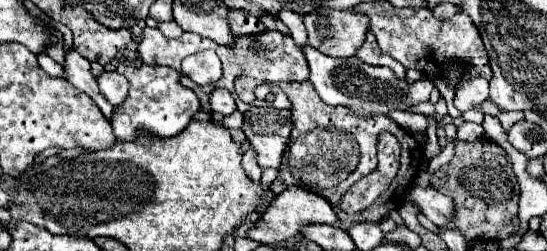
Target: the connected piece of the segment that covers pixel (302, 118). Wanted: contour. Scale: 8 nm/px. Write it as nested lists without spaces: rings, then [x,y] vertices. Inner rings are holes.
[[[311,81],[279,83],[279,87],[293,103],[291,109],[293,131],[287,145],[287,153],[283,153],[279,175],[271,183],[275,195],[279,195],[291,185],[309,189],[313,193],[323,195],[335,209],[337,217],[345,219],[345,213],[339,211],[339,201],[355,181],[359,181],[361,177],[373,171],[373,155],[375,155],[377,139],[383,131],[395,135],[397,141],[401,143],[401,171],[403,171],[401,177],[415,177],[423,161],[423,149],[409,131],[395,125],[387,115],[371,115],[371,119],[361,119],[361,115],[349,111],[349,107],[327,105],[323,103],[323,99],[319,99]]]

